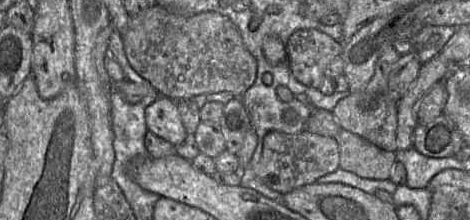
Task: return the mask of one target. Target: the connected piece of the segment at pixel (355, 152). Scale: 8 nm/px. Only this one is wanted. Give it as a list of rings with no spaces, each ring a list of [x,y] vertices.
[[[340,130],[337,136],[339,167],[361,178],[373,180],[390,179],[396,162],[395,153],[385,151],[366,139]]]

